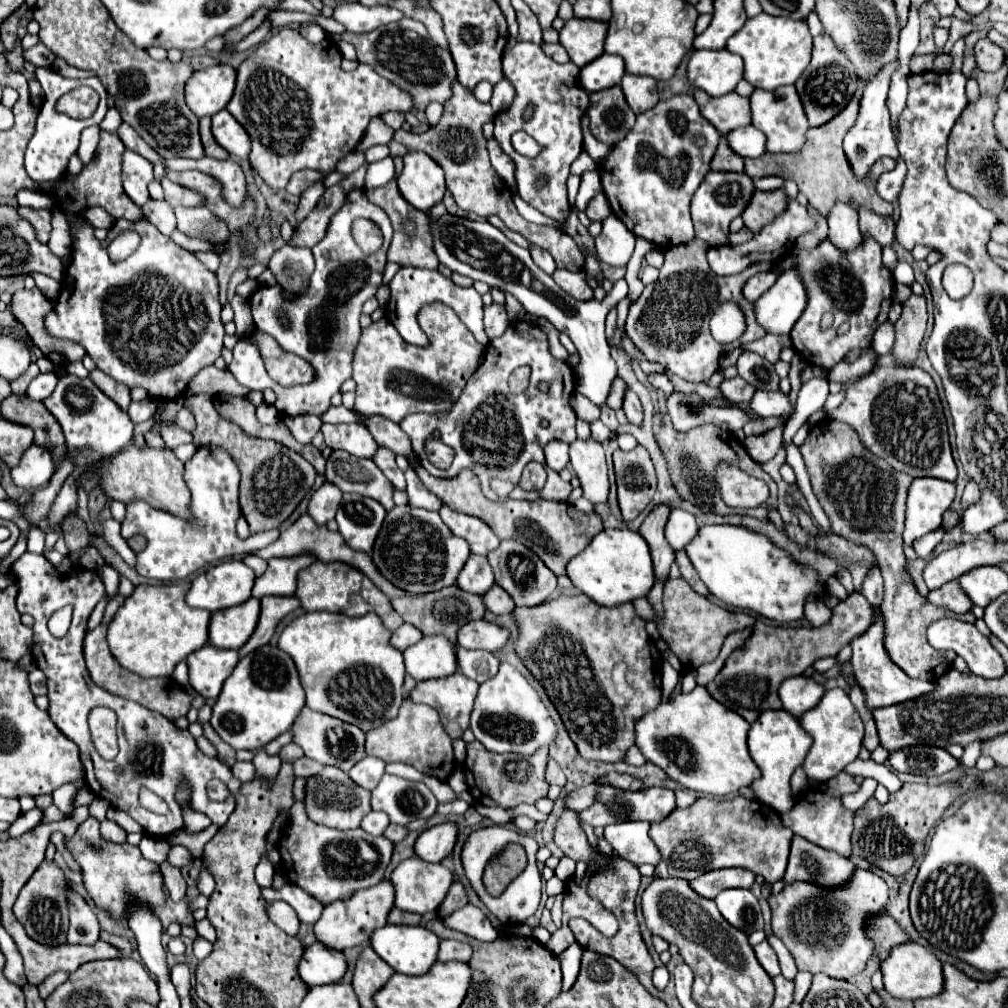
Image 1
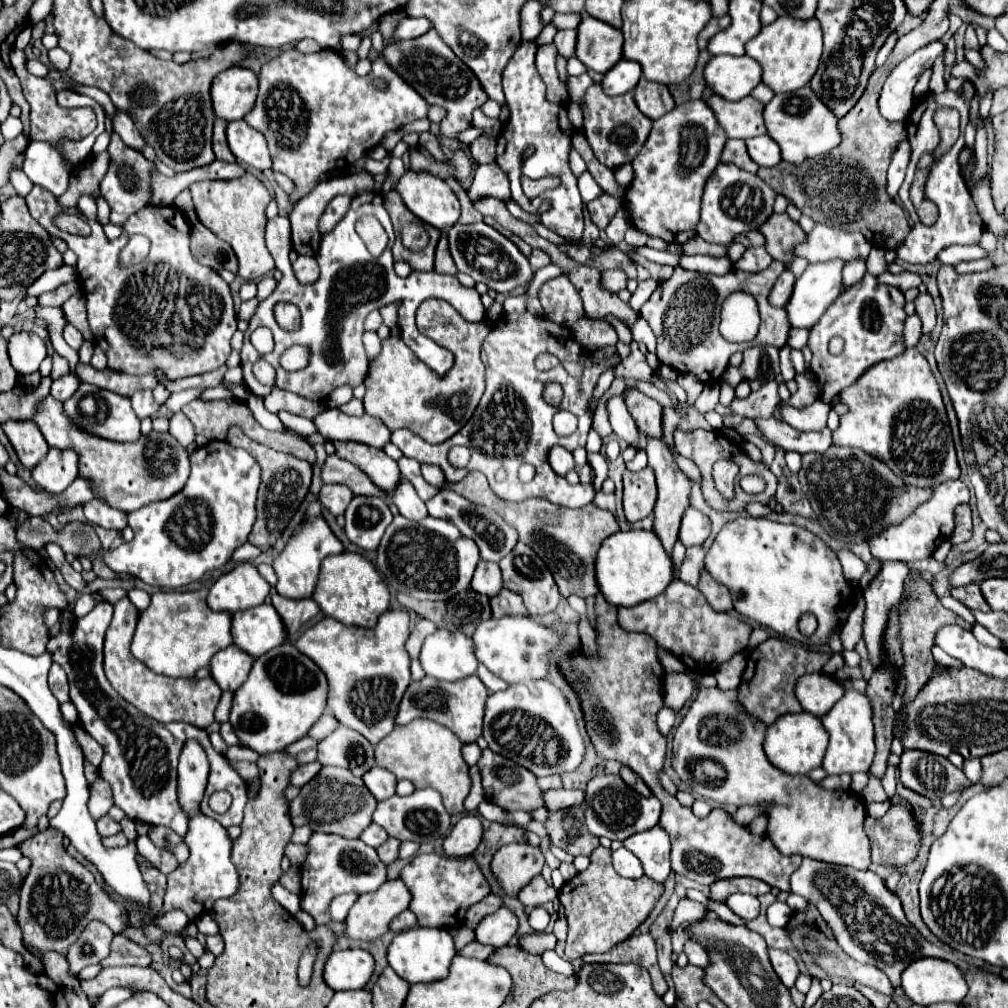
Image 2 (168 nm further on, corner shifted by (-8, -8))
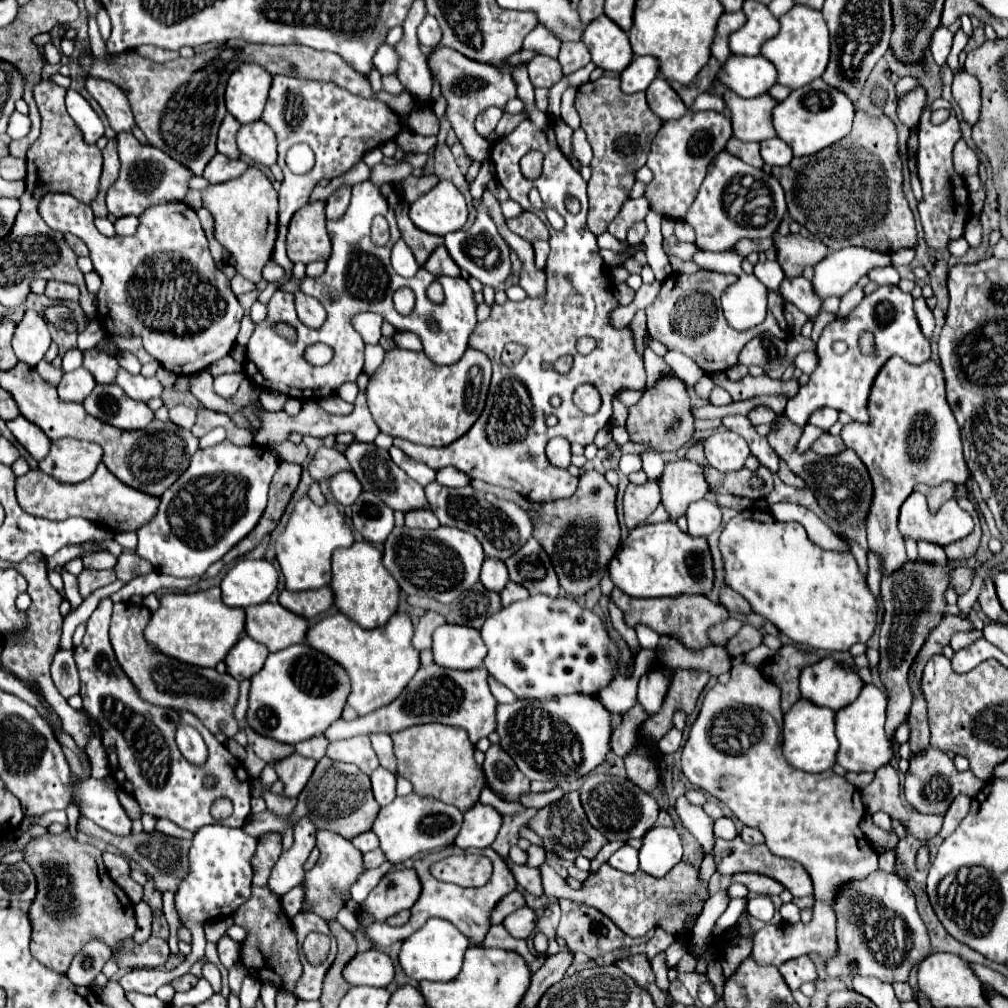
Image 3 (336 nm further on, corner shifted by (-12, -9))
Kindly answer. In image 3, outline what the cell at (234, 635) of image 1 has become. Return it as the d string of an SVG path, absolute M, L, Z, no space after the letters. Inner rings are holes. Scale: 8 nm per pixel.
M268 601L256 607L246 607L246 633L270 653L302 643L306 629L306 619L298 619L298 615L292 615L278 603Z

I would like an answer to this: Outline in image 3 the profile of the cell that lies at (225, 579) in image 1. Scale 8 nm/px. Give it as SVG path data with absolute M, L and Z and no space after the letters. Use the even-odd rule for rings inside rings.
M244 559L222 579L222 601L228 607L260 605L276 591L278 573L266 559Z

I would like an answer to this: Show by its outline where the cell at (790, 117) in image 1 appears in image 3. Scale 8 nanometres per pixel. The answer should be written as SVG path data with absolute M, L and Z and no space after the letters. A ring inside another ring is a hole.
M816 79L812 81L810 85L806 87L800 87L796 91L792 91L784 101L780 101L774 109L772 109L772 121L774 121L774 129L778 133L778 137L790 145L792 153L796 157L802 157L802 155L814 155L818 153L820 149L844 139L848 133L850 133L850 127L852 127L852 119L854 119L854 105L852 101L848 101L848 97L832 87L828 87L822 79ZM810 91L826 91L832 99L830 107L824 107L820 111L810 111L806 105L804 105L804 99L806 99L806 93Z

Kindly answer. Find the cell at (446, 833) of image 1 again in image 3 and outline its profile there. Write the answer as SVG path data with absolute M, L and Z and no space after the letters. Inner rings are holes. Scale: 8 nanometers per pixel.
M478 801L470 811L464 813L464 823L454 845L458 845L460 849L490 847L498 835L500 825L502 825L502 815L494 807L482 805Z

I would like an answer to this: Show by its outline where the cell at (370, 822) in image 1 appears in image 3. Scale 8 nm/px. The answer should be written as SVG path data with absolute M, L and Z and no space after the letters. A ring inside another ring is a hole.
M372 831L360 833L358 837L354 837L354 839L352 839L352 843L354 843L362 853L368 853L368 851L372 851L372 849L380 847L380 841L376 839L376 835L374 835Z

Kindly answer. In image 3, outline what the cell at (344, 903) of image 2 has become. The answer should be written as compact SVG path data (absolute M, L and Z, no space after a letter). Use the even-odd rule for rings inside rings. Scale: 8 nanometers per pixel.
M385 861L384 865L380 865L378 869L370 869L362 875L362 879L358 879L352 885L352 899L358 903L364 903L364 899L368 897L368 893L376 887L376 883L382 879L384 873L388 873L393 868L392 863Z

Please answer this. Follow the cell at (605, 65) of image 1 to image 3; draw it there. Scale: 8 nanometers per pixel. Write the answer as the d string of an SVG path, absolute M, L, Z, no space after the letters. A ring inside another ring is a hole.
M634 57L632 63L620 73L620 89L624 93L644 91L656 77L658 77L656 75L656 59Z

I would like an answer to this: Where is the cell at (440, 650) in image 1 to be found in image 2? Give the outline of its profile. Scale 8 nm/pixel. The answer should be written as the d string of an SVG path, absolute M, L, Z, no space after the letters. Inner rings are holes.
M436 630L424 640L420 652L422 668L440 680L462 680L476 674L478 660L474 642L460 630Z

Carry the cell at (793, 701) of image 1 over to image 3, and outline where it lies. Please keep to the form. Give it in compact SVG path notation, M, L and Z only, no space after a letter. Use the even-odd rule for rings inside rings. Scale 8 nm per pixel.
M822 659L814 667L806 667L800 675L802 697L832 711L850 705L858 697L862 685L854 669L834 659Z

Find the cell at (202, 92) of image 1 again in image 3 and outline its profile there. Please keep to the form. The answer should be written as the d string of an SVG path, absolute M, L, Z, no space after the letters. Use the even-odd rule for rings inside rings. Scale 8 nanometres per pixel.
M254 63L240 65L226 85L226 109L240 123L258 121L268 97L272 75Z

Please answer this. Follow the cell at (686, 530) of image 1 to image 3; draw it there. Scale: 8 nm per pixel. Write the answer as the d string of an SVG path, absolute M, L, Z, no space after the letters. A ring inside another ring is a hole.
M700 499L688 507L688 535L692 537L708 537L720 527L722 513L720 507L708 499Z

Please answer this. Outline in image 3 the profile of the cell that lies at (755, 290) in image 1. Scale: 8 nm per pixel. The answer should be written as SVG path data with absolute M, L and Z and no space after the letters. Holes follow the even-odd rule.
M794 277L794 279L782 281L780 295L784 297L786 303L796 305L808 317L816 317L820 311L820 305L822 305L822 301L816 299L816 293L812 291L812 283L804 277Z

